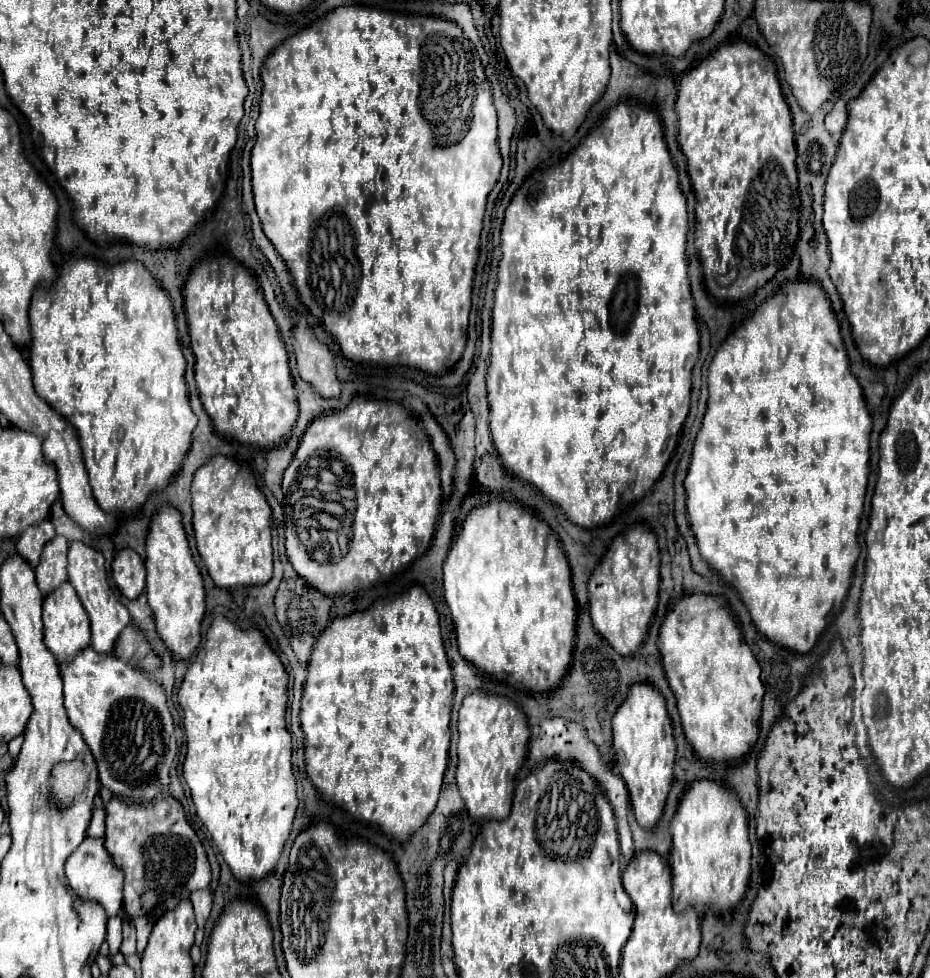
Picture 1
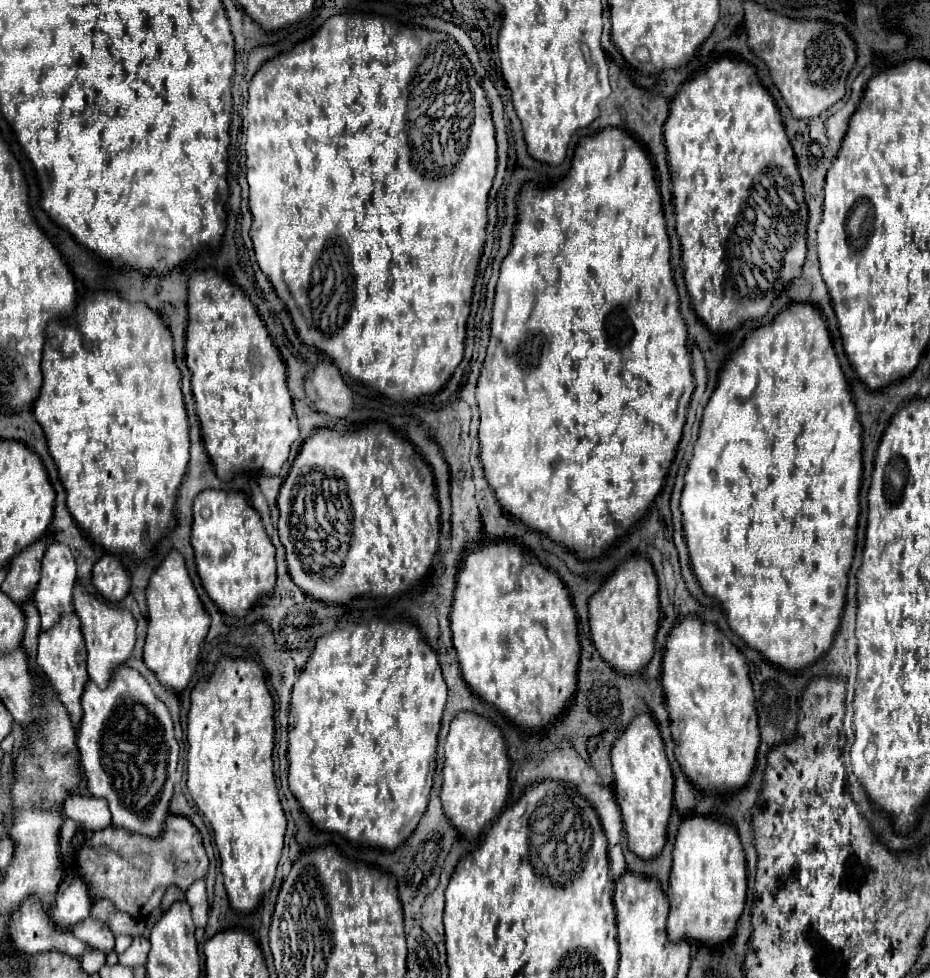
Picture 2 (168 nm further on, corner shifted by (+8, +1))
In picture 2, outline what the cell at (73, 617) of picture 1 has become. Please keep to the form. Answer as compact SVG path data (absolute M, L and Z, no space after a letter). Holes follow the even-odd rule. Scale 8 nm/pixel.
M74 612L62 614L50 630L40 632L36 662L38 662L38 668L48 676L52 688L58 692L60 702L66 706L68 716L70 716L72 724L76 726L80 722L80 692L84 688L88 672L86 672L86 648L84 648L82 628L80 628L80 620Z

